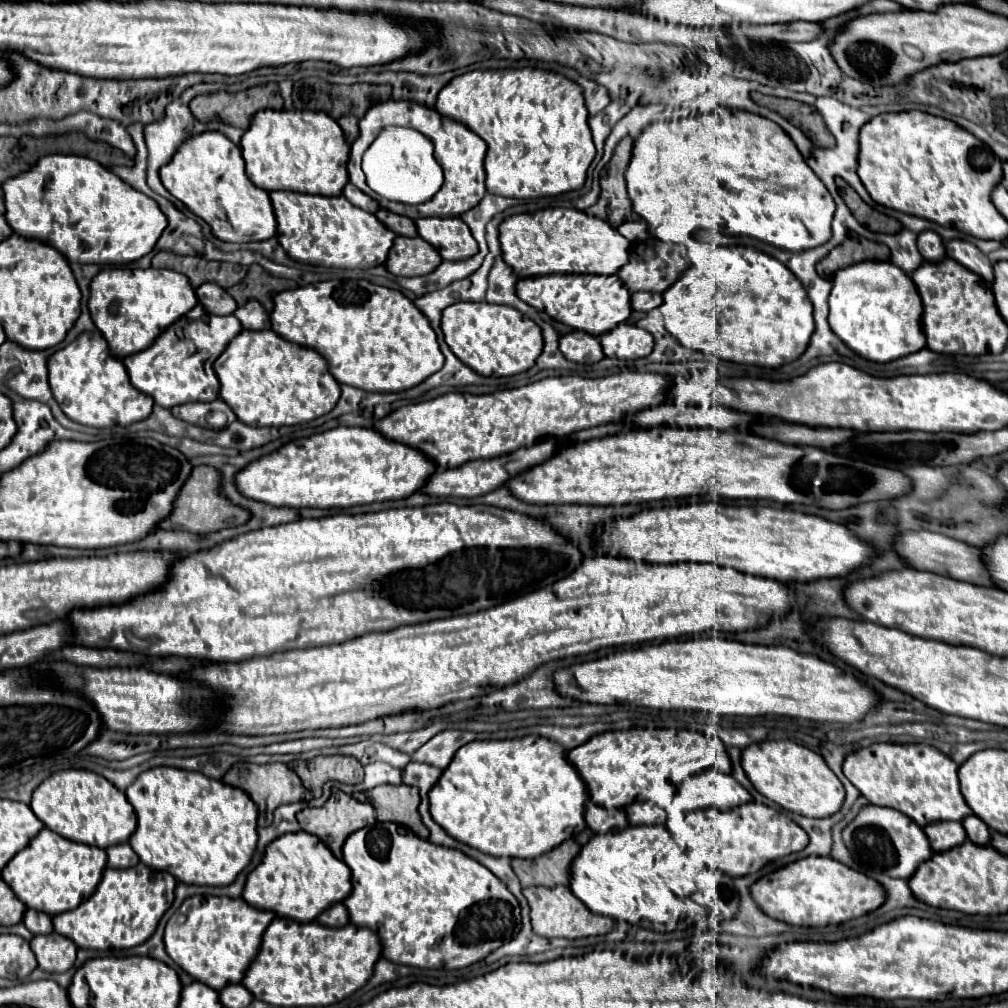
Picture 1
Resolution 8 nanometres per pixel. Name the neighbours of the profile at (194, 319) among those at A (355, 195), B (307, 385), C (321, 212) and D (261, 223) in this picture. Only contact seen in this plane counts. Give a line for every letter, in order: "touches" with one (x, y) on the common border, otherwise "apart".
A: apart
B: touches (217, 358)
C: apart
D: apart

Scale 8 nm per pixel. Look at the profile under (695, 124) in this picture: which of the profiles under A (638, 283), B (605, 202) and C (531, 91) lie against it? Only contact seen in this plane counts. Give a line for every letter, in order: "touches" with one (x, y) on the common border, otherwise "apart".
A: touches (663, 241)
B: touches (625, 171)
C: apart

